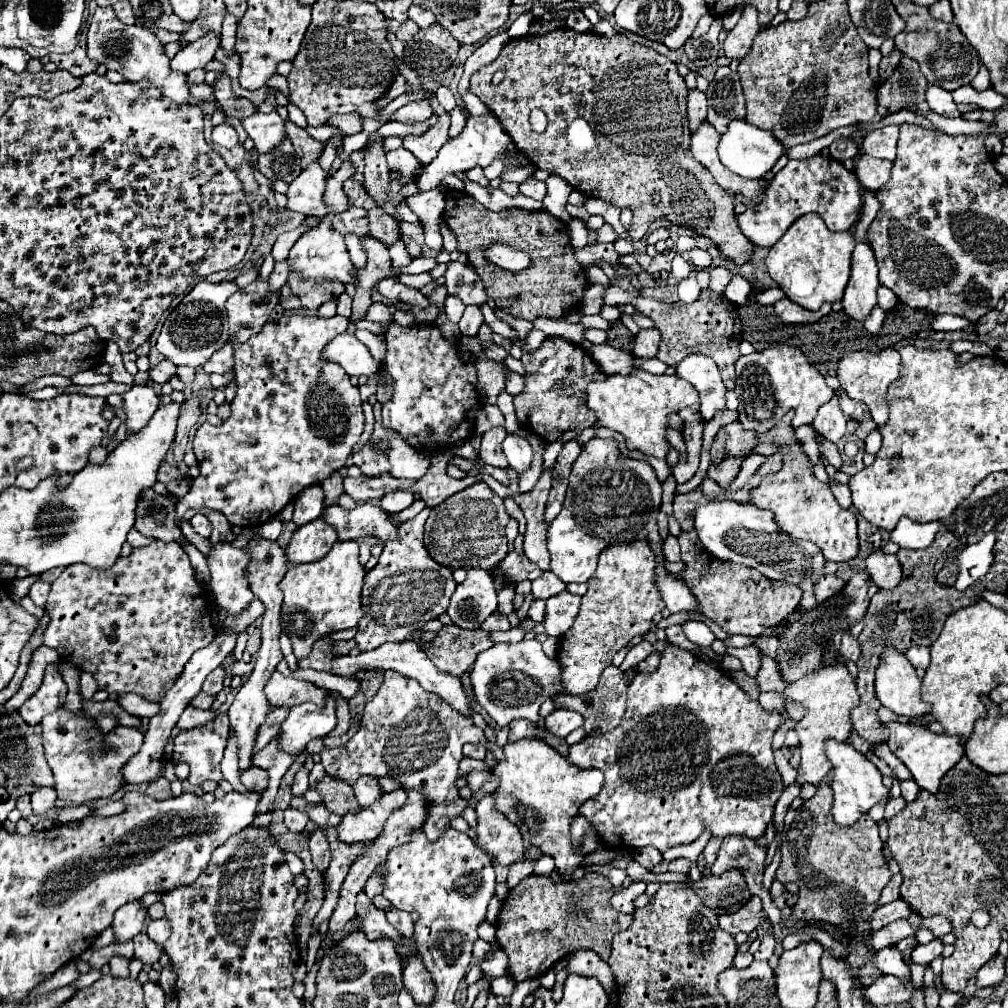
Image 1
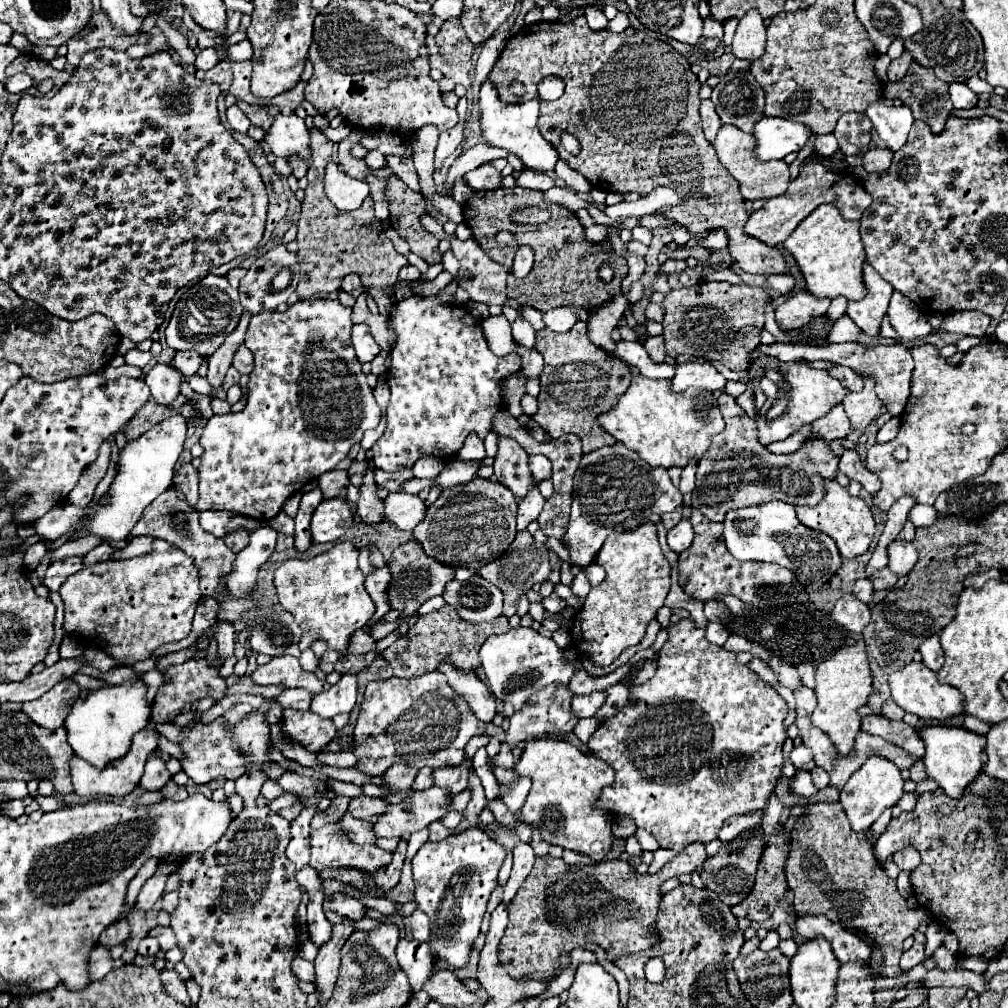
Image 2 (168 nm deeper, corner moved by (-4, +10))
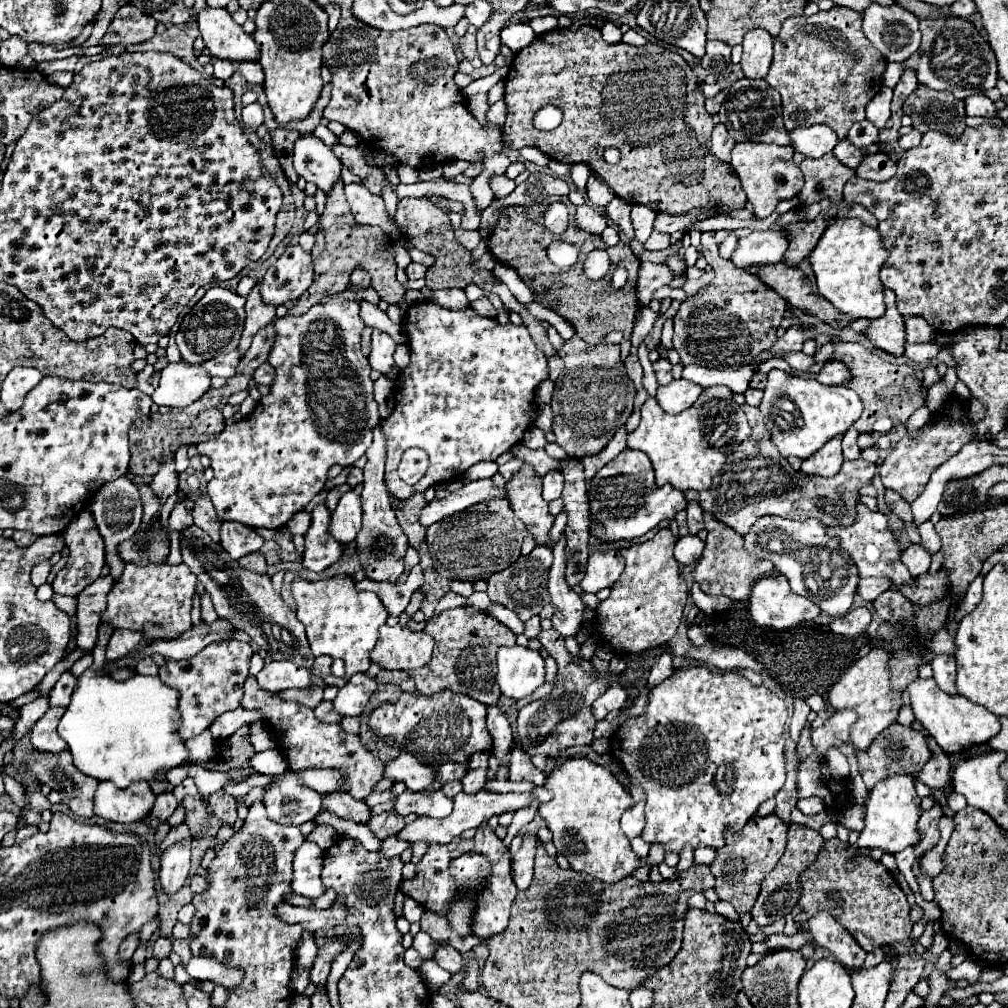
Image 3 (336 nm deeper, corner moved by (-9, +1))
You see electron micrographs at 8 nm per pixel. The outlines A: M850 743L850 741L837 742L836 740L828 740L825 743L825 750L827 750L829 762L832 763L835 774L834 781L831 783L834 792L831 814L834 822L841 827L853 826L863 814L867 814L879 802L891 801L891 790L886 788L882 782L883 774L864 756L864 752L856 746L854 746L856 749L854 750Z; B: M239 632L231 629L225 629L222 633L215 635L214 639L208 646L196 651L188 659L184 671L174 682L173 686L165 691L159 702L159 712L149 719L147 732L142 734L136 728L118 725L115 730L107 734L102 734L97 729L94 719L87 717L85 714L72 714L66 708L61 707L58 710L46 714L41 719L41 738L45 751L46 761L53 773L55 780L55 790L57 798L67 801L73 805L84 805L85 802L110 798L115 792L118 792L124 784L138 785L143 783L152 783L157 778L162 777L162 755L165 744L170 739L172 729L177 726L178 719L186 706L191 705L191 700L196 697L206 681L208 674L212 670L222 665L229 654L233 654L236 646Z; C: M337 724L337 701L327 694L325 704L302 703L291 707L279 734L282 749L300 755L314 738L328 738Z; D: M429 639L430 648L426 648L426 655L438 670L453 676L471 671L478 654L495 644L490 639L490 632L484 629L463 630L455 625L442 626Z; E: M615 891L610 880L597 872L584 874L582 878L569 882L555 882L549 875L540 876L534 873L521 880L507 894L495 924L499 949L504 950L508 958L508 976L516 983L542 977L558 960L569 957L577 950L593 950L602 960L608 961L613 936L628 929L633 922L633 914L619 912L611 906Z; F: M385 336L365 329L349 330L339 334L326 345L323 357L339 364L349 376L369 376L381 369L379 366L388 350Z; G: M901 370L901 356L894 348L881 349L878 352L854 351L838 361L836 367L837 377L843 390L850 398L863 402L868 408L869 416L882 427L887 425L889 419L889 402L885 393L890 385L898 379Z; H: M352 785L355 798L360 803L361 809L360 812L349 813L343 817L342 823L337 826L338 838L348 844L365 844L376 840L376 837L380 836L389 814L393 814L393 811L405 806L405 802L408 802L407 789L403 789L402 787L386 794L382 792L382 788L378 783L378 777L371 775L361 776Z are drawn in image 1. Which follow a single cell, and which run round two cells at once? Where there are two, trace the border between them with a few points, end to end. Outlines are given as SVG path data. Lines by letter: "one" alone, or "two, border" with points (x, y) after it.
A: one
B: two, border (143, 734), (143, 742), (139, 750), (123, 766), (122, 779), (126, 783)
C: one
D: one
E: one
F: two, border (353, 330), (352, 333), (368, 349), (371, 357), (378, 364)
G: one
H: two, border (385, 793), (370, 805), (361, 807)

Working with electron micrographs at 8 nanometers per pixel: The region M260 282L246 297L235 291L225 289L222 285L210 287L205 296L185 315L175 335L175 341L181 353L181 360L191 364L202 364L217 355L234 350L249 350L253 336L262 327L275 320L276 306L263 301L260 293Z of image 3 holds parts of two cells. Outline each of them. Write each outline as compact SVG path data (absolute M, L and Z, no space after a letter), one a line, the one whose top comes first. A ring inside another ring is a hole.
M261 281L256 282L254 289L249 292L246 298L244 307L246 311L246 321L238 346L240 352L249 350L253 336L257 334L257 331L262 327L266 327L268 323L274 322L276 318L276 306L263 301L260 293L260 285Z
M222 285L210 287L205 296L185 315L175 335L181 360L191 364L202 364L217 355L238 350L246 321L246 297Z

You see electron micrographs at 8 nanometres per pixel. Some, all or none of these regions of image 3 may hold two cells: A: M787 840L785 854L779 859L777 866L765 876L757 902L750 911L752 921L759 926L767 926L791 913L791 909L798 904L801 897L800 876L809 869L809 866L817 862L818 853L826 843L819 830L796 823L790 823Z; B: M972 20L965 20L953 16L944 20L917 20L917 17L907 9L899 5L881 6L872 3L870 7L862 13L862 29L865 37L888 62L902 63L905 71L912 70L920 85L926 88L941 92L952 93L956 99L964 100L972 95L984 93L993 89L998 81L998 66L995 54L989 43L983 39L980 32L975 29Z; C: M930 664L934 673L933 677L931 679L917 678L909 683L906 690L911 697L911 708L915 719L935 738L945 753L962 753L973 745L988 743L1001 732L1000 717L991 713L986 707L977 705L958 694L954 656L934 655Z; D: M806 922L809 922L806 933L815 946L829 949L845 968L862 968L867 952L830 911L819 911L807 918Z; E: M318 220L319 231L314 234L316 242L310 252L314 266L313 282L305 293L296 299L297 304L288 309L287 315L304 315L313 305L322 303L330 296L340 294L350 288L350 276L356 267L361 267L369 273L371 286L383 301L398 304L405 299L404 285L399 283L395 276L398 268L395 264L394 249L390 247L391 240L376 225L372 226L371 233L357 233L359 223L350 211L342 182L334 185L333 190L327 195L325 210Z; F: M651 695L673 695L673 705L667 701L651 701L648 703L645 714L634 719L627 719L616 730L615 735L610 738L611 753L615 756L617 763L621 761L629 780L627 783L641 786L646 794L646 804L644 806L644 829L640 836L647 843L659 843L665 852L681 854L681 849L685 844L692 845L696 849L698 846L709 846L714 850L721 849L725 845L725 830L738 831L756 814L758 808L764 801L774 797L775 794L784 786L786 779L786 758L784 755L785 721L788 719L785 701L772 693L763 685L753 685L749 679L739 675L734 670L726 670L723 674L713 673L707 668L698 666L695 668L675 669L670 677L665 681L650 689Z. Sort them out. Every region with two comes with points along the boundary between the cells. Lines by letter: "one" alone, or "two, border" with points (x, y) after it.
A: one
B: two, border (919, 20), (920, 44), (915, 52), (901, 62)
C: two, border (932, 677), (936, 684), (945, 692), (954, 695), (958, 694)
D: one
E: one
F: one

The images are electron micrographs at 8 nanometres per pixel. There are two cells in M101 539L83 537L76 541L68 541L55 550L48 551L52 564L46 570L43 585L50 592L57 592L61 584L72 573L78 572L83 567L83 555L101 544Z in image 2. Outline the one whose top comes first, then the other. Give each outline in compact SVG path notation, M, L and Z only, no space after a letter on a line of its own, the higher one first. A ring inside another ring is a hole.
M83 537L76 541L65 542L65 544L62 544L59 548L48 551L47 554L50 555L52 562L77 555L86 555L90 550L100 545L101 542L101 539Z
M83 555L65 558L52 562L46 570L43 585L50 589L50 592L57 592L61 584L72 573L78 572L83 567Z

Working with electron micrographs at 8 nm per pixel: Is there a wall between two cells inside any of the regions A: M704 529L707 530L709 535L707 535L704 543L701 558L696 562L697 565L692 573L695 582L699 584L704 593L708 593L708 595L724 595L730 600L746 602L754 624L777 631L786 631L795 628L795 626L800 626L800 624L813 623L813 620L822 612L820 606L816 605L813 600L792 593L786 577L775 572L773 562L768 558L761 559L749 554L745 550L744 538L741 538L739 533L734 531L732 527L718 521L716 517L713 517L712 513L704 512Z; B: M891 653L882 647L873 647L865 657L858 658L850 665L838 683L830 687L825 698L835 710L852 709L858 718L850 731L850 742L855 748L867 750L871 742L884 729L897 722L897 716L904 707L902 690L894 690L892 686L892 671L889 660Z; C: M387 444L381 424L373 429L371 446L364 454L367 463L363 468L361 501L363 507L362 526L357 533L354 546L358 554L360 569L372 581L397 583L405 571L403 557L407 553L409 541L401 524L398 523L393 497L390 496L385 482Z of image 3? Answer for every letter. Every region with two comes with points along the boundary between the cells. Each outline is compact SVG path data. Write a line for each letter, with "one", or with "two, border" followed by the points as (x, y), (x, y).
A: two, border (775, 572), (763, 575), (750, 588), (747, 602)
B: one
C: one

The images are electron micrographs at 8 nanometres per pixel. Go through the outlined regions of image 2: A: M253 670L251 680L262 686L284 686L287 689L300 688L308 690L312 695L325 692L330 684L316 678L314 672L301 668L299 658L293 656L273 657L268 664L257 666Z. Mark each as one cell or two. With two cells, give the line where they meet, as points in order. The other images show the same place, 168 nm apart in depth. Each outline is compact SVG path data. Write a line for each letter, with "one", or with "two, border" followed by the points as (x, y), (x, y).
A: one

